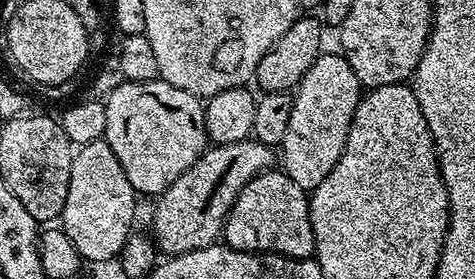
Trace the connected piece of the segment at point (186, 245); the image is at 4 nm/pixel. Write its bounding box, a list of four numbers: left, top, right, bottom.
[150,139,275,257]

